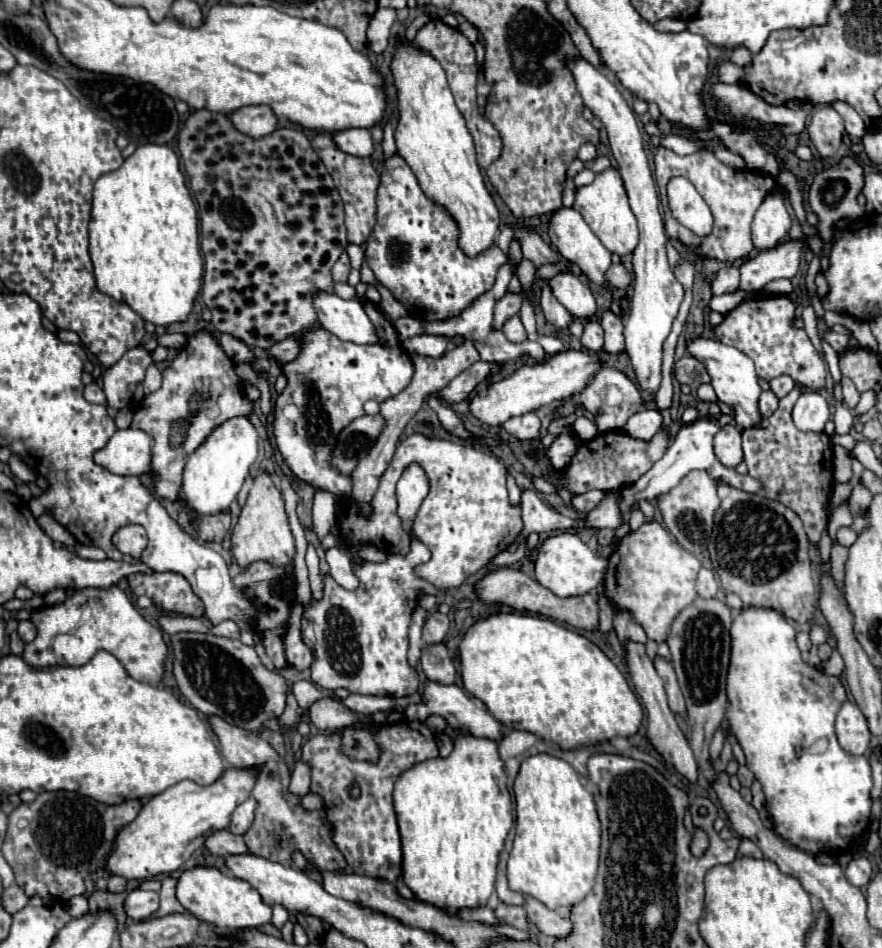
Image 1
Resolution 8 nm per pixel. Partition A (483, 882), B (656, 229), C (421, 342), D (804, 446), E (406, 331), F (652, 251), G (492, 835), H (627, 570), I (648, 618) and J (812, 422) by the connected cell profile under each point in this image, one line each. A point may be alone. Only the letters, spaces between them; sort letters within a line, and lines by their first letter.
A G
B F
C
D
E
H I
J

